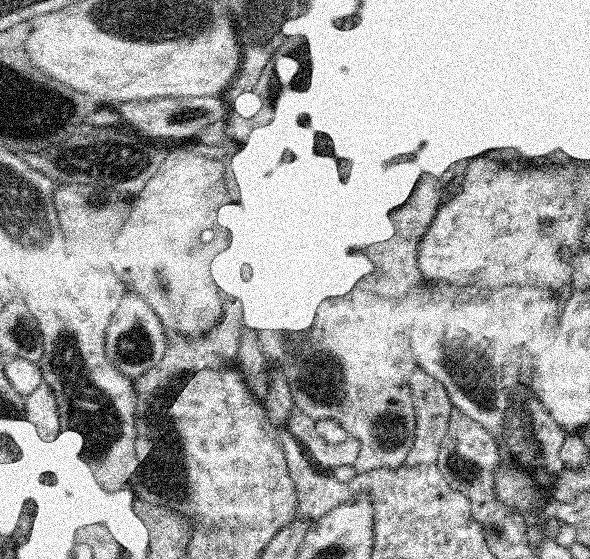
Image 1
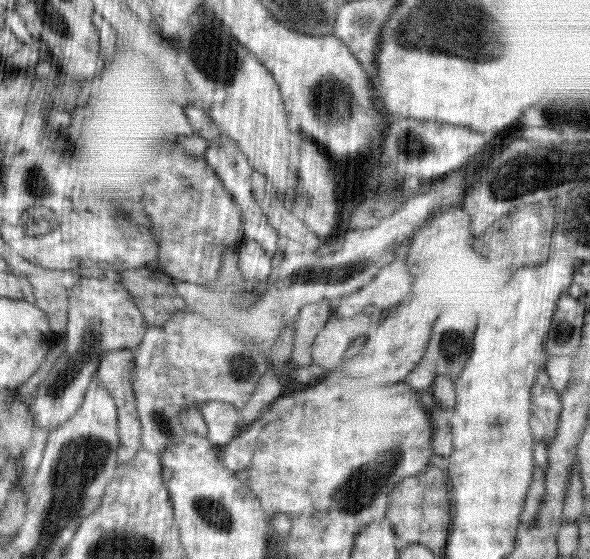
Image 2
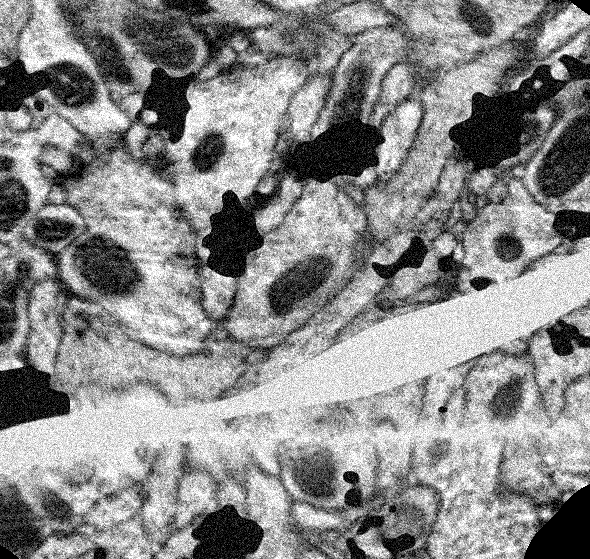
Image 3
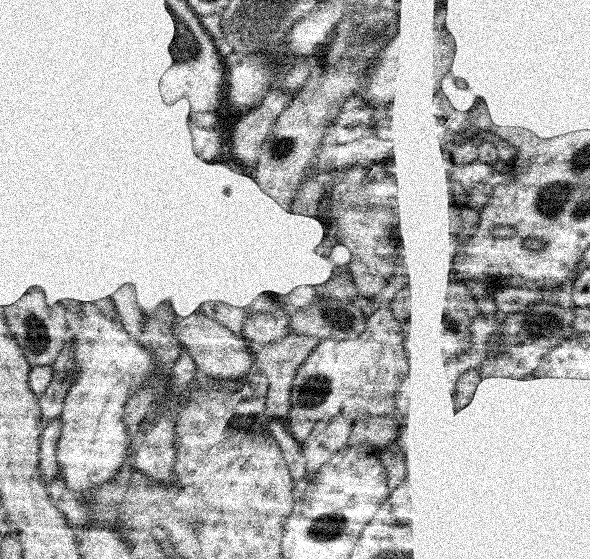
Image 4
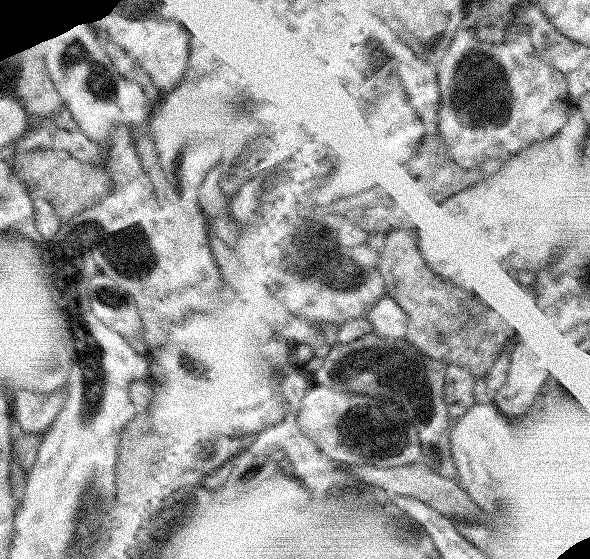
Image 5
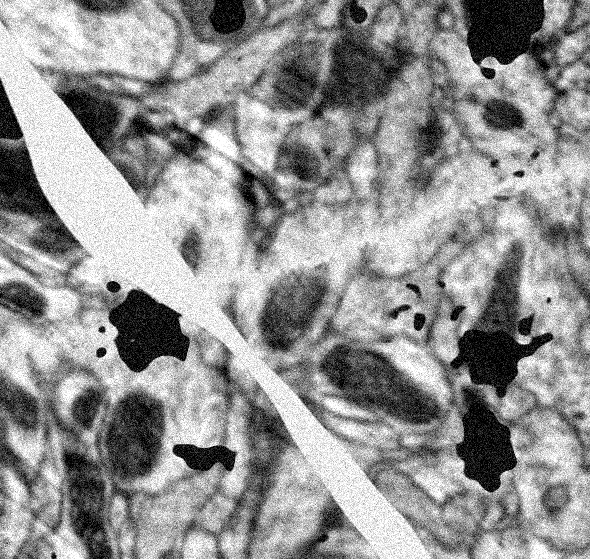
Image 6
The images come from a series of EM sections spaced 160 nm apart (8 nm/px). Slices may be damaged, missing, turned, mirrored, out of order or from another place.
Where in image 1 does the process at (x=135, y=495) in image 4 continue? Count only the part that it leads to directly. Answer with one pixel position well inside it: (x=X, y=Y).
(x=153, y=538)

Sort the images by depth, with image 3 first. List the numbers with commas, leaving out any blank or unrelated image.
3, 6, 5, 1, 2, 4

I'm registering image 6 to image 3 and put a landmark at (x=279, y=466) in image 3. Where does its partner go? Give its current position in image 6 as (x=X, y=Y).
(x=379, y=410)

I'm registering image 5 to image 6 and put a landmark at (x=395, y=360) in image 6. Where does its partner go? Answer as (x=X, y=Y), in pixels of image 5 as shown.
(x=387, y=130)

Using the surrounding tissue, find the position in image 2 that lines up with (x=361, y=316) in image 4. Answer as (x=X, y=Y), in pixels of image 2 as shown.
(x=200, y=302)

